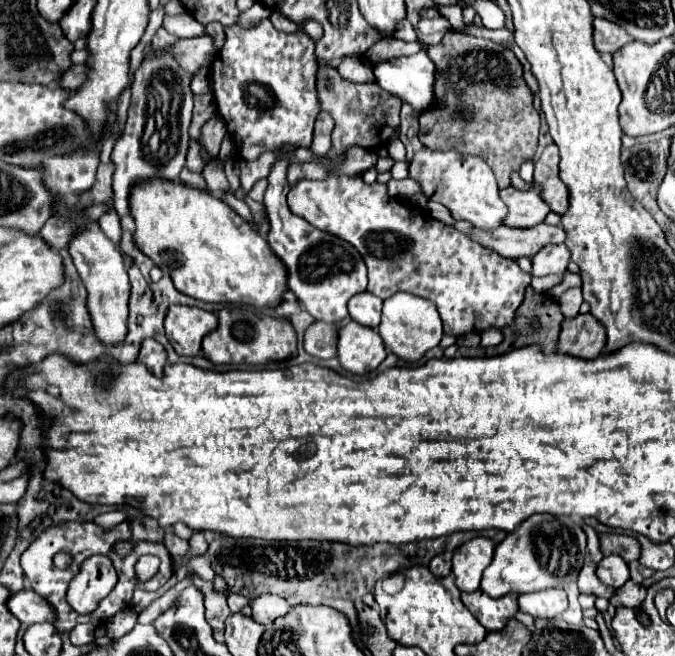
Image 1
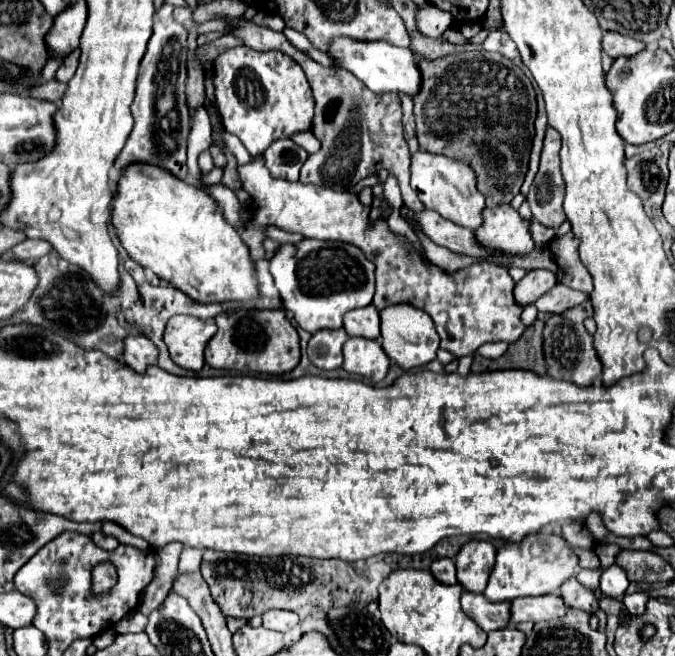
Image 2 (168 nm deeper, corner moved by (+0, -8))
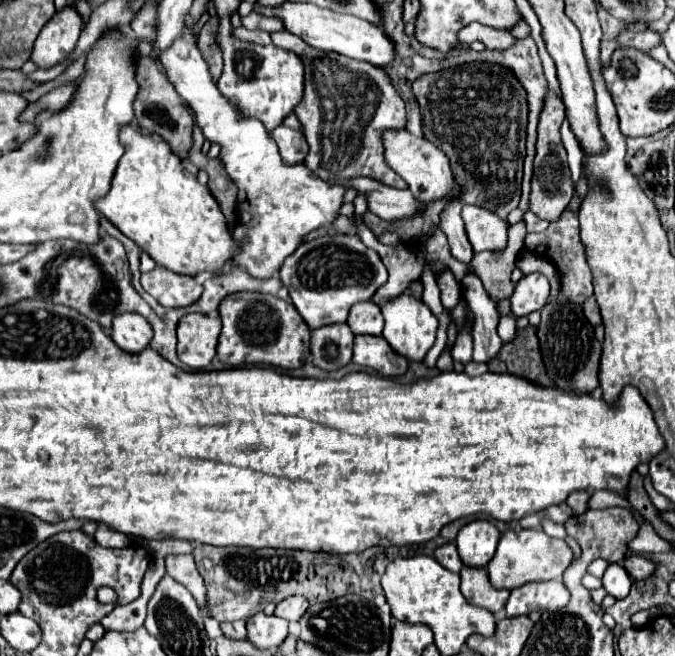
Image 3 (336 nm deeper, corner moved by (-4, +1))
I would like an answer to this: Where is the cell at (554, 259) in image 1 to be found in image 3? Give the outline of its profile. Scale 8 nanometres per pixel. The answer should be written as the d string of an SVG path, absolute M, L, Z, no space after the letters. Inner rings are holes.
M542 273L524 275L516 285L514 295L510 297L510 309L514 317L530 315L546 305L548 295L550 295L550 285Z

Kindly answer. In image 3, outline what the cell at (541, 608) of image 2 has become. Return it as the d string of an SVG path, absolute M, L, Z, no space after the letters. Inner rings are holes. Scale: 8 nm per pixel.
M544 581L536 585L522 585L520 589L512 589L510 597L506 601L506 617L516 617L516 615L526 615L532 611L558 611L570 601L568 589L564 589L562 581Z

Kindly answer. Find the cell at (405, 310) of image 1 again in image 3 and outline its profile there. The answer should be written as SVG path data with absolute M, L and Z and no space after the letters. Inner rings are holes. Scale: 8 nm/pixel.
M402 293L382 305L382 315L384 315L382 335L392 345L392 349L410 361L422 361L428 349L434 345L436 329L438 329L438 319L428 309L428 305L416 299L414 295Z

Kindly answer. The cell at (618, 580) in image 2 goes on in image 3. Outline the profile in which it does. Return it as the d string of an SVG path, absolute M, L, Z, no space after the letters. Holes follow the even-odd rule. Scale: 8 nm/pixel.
M612 563L602 577L602 587L606 589L608 595L616 599L624 599L630 593L630 585L632 585L632 579L626 575L626 569L618 563Z

